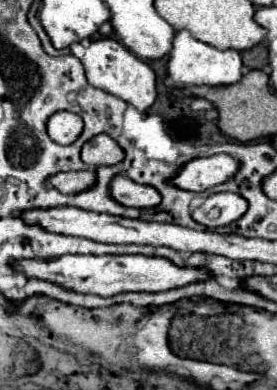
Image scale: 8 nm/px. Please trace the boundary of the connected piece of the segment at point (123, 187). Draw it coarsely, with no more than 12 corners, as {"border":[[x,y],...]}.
{"border":[[115,176],[109,190],[123,206],[155,208],[161,194],[125,176]]}

